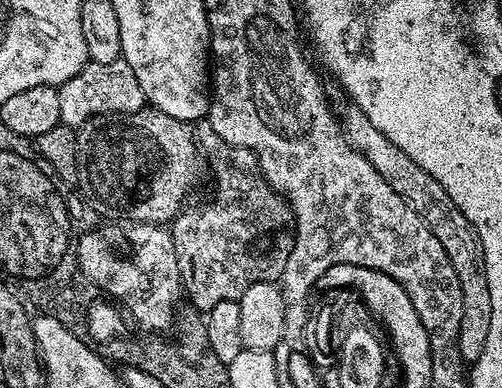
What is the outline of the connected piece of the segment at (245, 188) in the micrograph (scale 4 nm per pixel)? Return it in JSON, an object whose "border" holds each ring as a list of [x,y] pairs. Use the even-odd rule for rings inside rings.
{"border":[[[209,128],[203,130],[203,134],[201,131],[201,133],[197,135],[196,141],[201,153],[204,155],[205,165],[209,167],[209,169],[210,166],[214,169],[214,199],[212,199],[211,202],[204,203],[203,206],[187,205],[172,223],[172,233],[174,243],[176,244],[176,264],[180,264],[182,289],[188,302],[190,298],[189,305],[199,312],[216,308],[216,304],[220,304],[220,300],[237,300],[241,298],[244,291],[252,288],[252,284],[260,284],[261,282],[277,283],[284,272],[284,264],[288,264],[288,256],[292,256],[292,248],[294,247],[294,213],[284,195],[273,190],[266,177],[263,176],[262,171],[258,169],[258,157],[248,148],[240,148],[236,144],[228,144],[223,138],[216,136],[214,130]]]}

